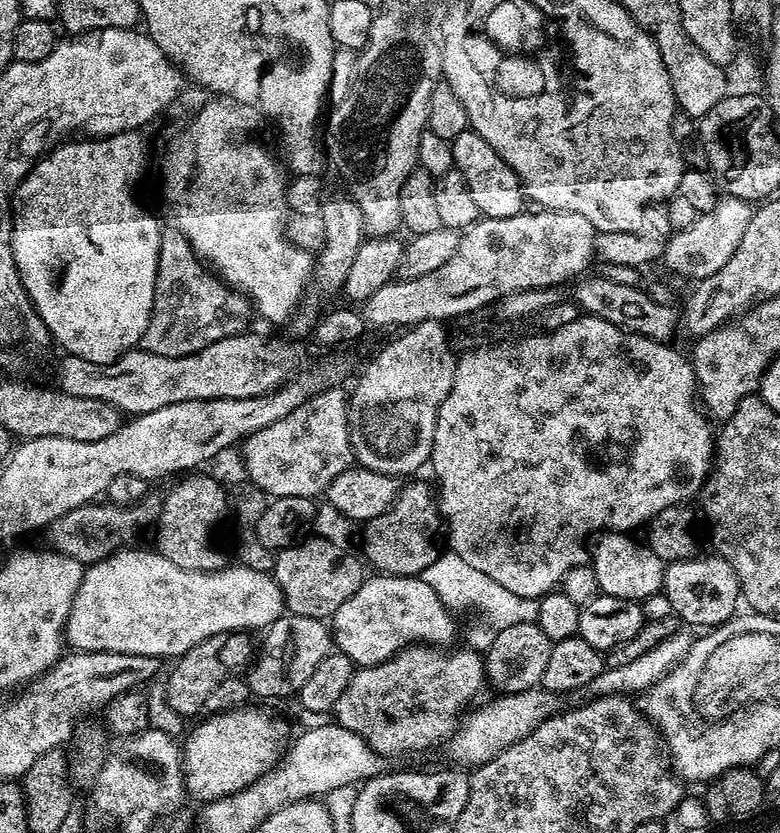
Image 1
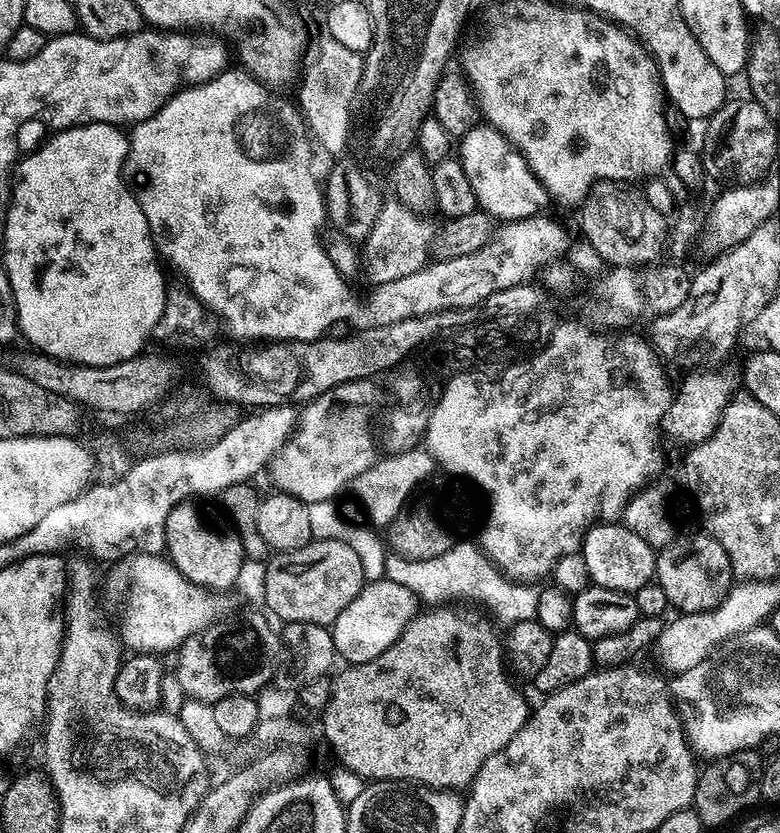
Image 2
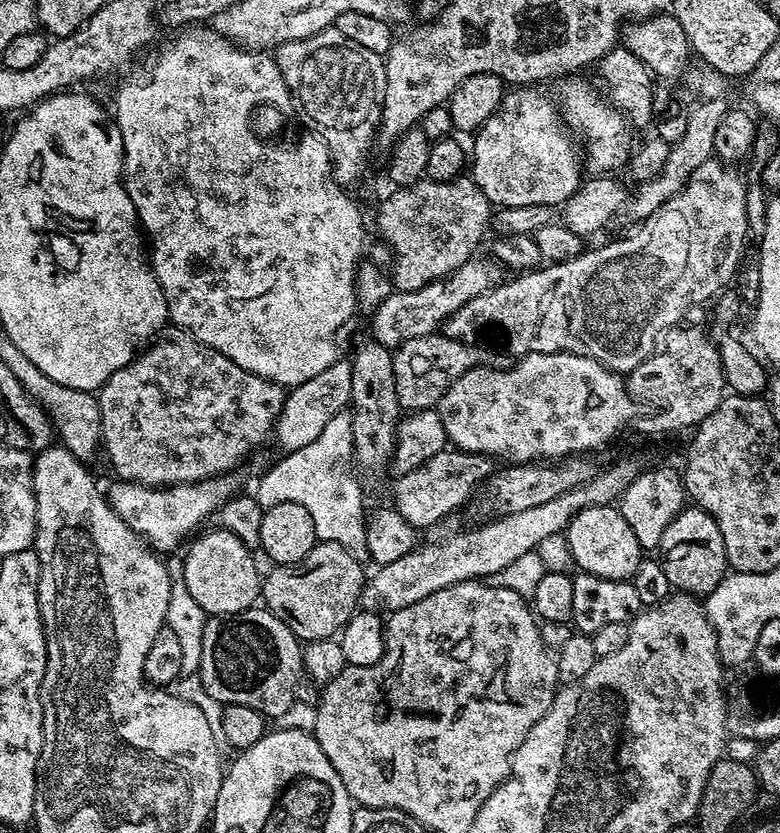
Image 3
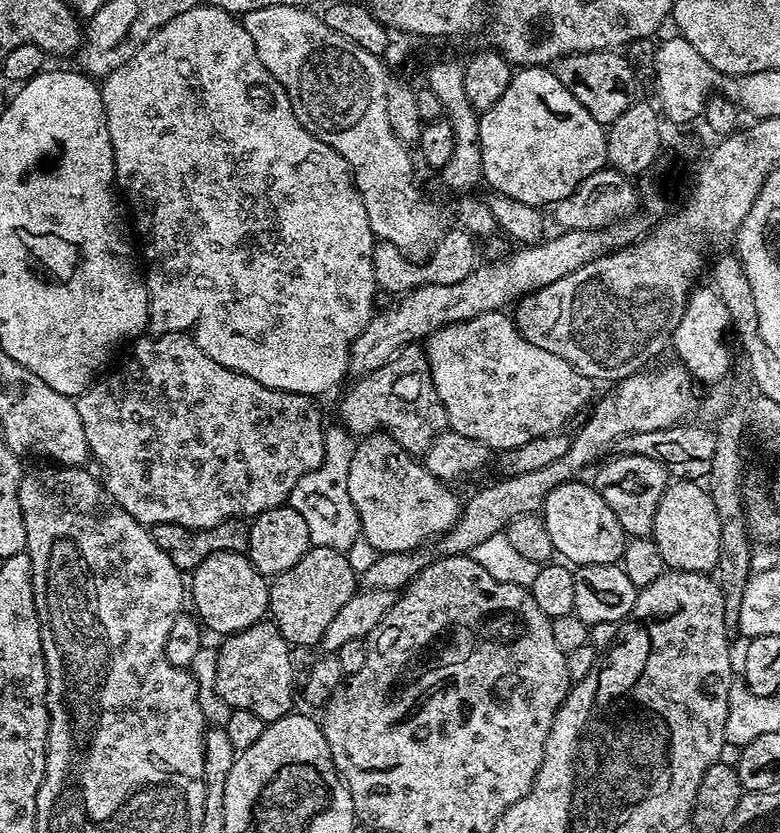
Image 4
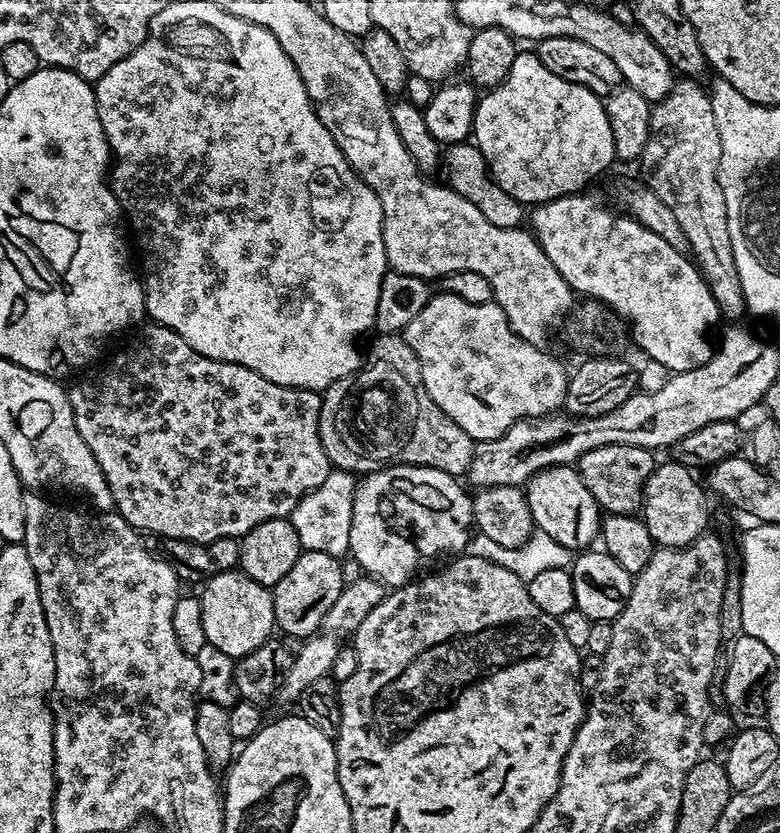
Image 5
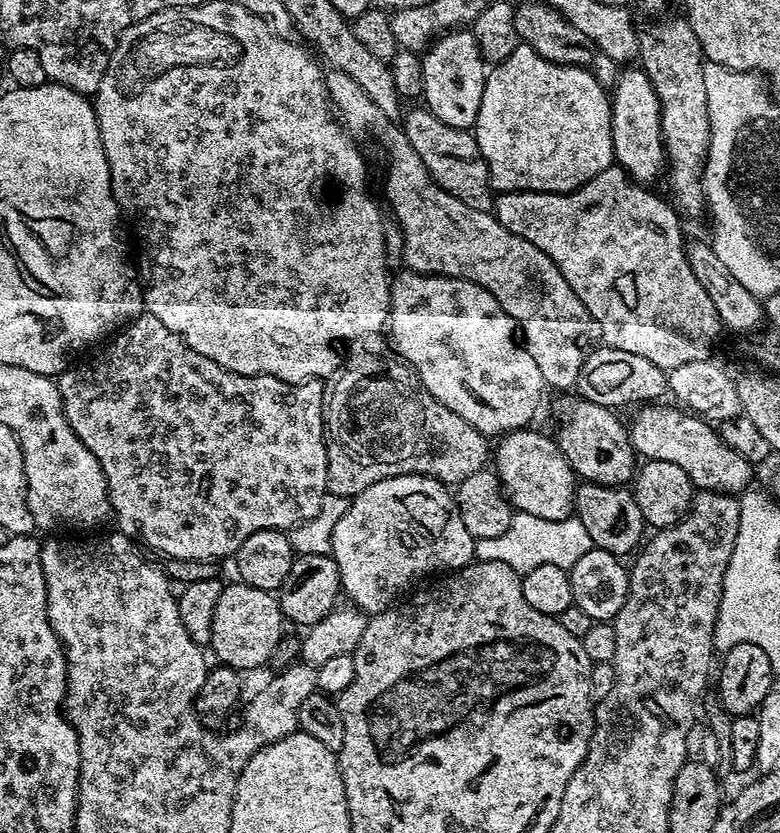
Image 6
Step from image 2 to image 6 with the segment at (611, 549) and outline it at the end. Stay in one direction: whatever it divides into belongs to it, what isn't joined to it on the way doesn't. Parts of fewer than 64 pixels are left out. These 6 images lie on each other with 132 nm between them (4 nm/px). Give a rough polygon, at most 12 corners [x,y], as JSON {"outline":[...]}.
{"outline":[[510,432],[494,471],[516,512],[564,520],[578,477],[555,439]]}

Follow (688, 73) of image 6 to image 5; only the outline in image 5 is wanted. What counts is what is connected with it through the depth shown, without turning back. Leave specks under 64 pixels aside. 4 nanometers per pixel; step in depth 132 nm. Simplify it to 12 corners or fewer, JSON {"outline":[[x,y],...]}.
{"outline":[[711,95],[650,111],[641,183],[669,207],[721,315],[747,309],[717,180]]}

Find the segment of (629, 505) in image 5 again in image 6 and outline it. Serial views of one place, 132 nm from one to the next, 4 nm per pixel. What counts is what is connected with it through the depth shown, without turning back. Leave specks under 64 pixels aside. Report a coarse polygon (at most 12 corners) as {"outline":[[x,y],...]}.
{"outline":[[568,394],[558,443],[590,484],[627,485],[638,467],[625,421]]}

